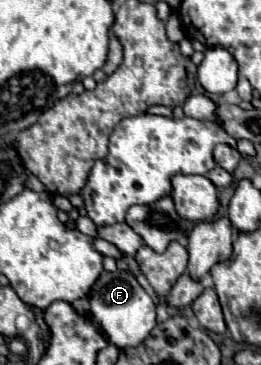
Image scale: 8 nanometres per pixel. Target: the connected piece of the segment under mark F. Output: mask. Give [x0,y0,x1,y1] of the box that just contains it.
[89,269,157,349]

